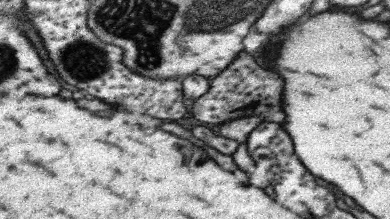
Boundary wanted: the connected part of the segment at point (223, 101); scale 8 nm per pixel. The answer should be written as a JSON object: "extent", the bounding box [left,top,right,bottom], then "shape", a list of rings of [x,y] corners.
{"extent":[191,50,283,124],"shape":[[[242,50],[237,54],[235,60],[211,80],[209,90],[200,96],[193,106],[191,114],[199,122],[209,124],[223,124],[228,120],[235,120],[239,117],[263,117],[265,122],[283,122],[281,112],[281,78],[277,74],[269,74],[263,70],[253,56]]]}

